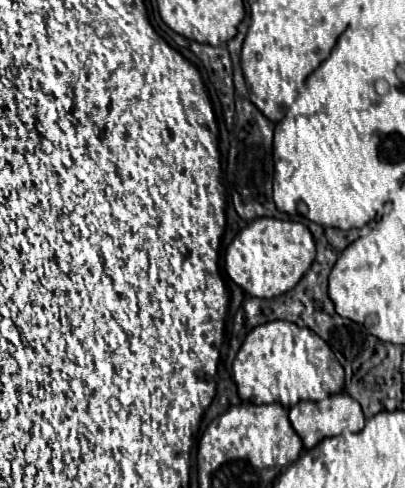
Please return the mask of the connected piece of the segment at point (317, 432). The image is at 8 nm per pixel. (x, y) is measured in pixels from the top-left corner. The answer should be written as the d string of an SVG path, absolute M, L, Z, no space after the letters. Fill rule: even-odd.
M347 393L330 395L325 401L299 401L289 409L289 421L295 433L301 437L305 449L313 449L319 441L330 437L359 433L365 426L365 417L359 403Z

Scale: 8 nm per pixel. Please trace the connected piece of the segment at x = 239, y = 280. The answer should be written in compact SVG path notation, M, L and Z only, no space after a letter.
M261 217L249 223L227 247L225 271L251 297L277 297L297 285L315 259L315 241L303 223Z

